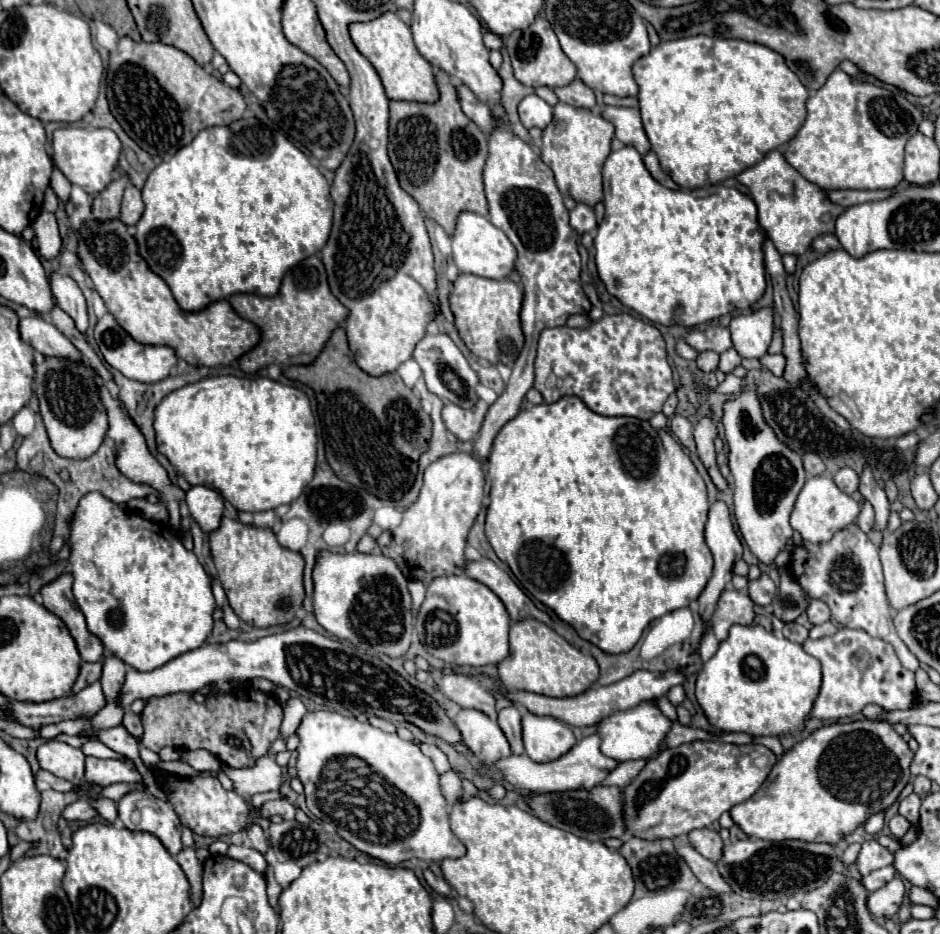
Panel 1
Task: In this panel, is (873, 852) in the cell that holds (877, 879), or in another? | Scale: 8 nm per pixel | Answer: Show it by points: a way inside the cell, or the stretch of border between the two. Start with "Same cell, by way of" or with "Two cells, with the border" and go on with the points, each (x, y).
Two cells, with the border (860, 877), (867, 876), (870, 872), (878, 870), (878, 868), (884, 868), (884, 866), (893, 865)

